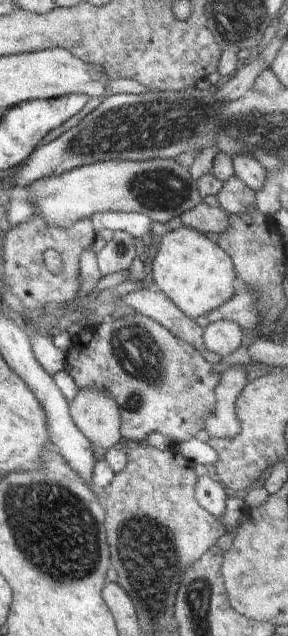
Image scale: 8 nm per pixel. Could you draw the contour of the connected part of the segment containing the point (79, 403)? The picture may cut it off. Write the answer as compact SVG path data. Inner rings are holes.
M88 386L80 388L69 402L69 412L75 426L94 447L109 450L120 446L122 437L121 413L112 394Z

